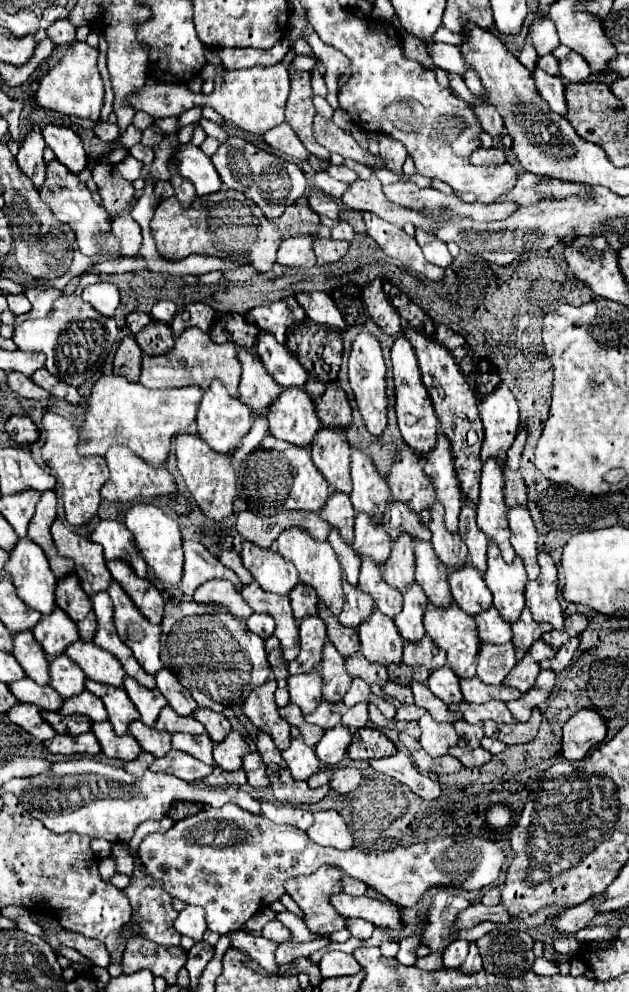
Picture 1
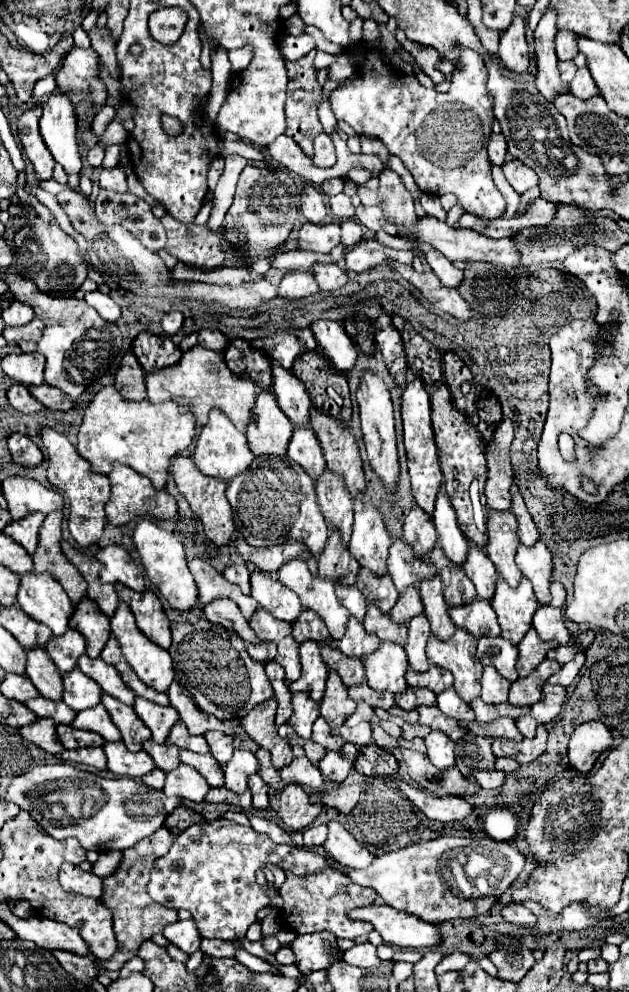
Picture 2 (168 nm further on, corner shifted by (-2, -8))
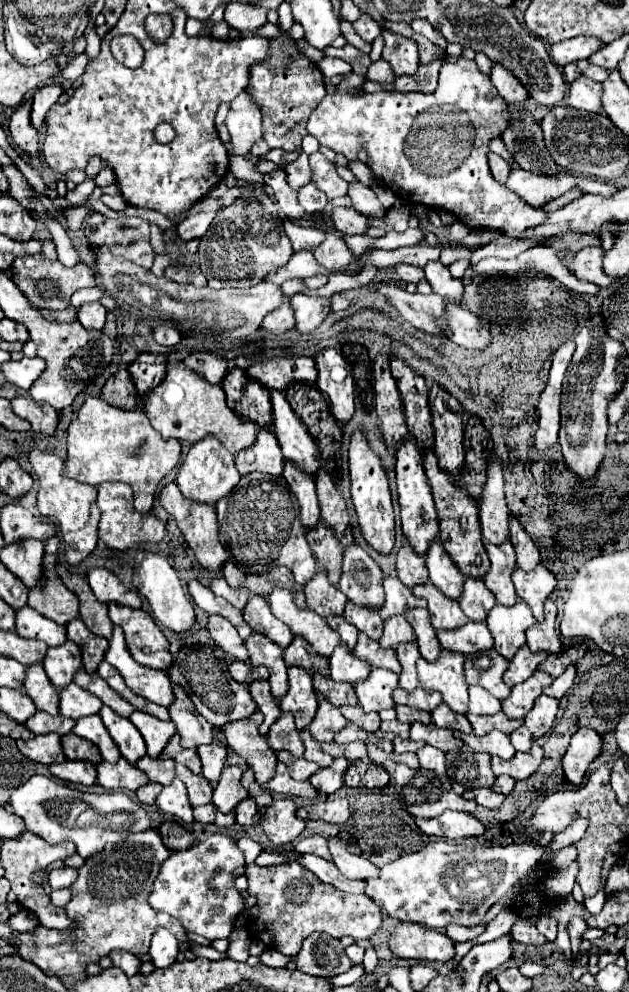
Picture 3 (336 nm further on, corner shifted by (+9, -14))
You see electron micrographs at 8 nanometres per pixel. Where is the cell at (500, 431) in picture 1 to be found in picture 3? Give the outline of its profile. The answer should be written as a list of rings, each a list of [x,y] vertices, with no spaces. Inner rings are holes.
[[[497,457],[491,459],[487,471],[487,483],[483,487],[483,497],[479,503],[479,521],[485,543],[501,545],[509,537],[511,511],[505,501],[503,491],[503,469]]]

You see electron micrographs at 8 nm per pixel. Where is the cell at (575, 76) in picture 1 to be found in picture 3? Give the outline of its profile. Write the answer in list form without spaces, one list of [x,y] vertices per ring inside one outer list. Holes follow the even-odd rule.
[[[579,77],[569,85],[569,95],[567,103],[579,111],[585,113],[603,113],[603,103],[601,103],[601,83],[591,81],[587,77]]]

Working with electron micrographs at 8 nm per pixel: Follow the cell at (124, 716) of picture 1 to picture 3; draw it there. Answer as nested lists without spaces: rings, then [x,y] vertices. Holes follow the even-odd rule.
[[[103,707],[99,711],[109,735],[113,737],[113,741],[117,743],[121,755],[131,763],[135,765],[141,755],[145,755],[145,741],[141,737],[141,733],[137,731],[137,727],[129,721],[129,719],[123,719],[119,717],[115,711],[111,711],[109,707]]]

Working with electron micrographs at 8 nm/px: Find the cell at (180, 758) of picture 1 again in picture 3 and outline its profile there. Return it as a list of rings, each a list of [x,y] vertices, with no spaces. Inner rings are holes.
[[[175,779],[169,787],[163,787],[161,795],[157,797],[157,807],[163,811],[163,813],[171,813],[171,815],[177,815],[181,821],[185,821],[187,825],[193,823],[193,809],[189,807],[189,799],[187,799],[187,791],[185,791],[185,785]]]

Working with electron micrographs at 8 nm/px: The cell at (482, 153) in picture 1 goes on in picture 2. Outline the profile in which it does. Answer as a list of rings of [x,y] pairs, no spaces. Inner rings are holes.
[[[510,159],[510,161],[506,161],[506,163],[502,165],[502,171],[504,171],[508,183],[514,187],[514,191],[520,193],[520,195],[522,195],[524,191],[528,191],[530,187],[538,185],[536,173],[534,173],[532,169],[528,169],[522,161]]]

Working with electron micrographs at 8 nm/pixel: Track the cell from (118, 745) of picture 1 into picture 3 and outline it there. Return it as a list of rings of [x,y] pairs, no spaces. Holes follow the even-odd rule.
[[[121,757],[117,763],[101,761],[97,765],[97,783],[107,791],[117,791],[117,789],[137,791],[139,787],[147,785],[149,779],[141,769],[137,769],[135,765],[131,765]]]

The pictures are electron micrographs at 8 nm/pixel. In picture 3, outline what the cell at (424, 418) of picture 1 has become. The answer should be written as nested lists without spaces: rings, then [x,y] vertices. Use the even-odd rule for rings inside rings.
[[[407,439],[399,449],[397,449],[397,495],[399,495],[399,507],[401,507],[401,525],[403,525],[403,535],[407,537],[407,543],[417,551],[417,555],[427,555],[431,543],[437,539],[439,533],[439,523],[437,523],[437,513],[433,507],[433,497],[429,491],[429,483],[425,479],[423,471],[423,459],[421,453],[417,451],[417,445],[413,439]]]

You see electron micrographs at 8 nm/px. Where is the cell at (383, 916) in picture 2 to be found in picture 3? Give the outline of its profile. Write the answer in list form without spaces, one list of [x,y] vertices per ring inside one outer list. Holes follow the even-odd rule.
[[[401,923],[393,931],[389,947],[401,959],[439,963],[449,963],[455,959],[455,943],[447,935],[413,923]]]

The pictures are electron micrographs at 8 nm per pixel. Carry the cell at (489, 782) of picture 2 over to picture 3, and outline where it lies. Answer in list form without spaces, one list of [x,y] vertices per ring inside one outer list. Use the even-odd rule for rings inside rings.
[[[481,789],[481,791],[475,791],[475,803],[477,805],[483,805],[487,809],[497,809],[501,807],[501,803],[505,801],[503,795],[495,793],[493,789]]]

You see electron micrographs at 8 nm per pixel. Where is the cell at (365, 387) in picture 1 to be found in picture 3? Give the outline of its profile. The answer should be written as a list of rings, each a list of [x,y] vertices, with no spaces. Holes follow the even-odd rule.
[[[355,431],[349,445],[349,469],[351,469],[351,495],[359,519],[359,529],[365,541],[381,555],[389,555],[395,545],[395,523],[393,523],[393,505],[389,493],[387,473],[381,467],[381,459],[371,451],[363,431]]]

